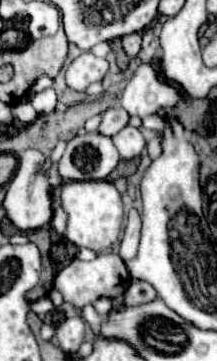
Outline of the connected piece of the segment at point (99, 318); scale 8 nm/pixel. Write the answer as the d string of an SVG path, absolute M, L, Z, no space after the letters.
M88 305L88 307L84 307L84 309L82 309L82 317L92 325L94 333L98 333L100 323L106 319L106 315L98 315L98 313L94 311L94 307L92 307L92 305Z

